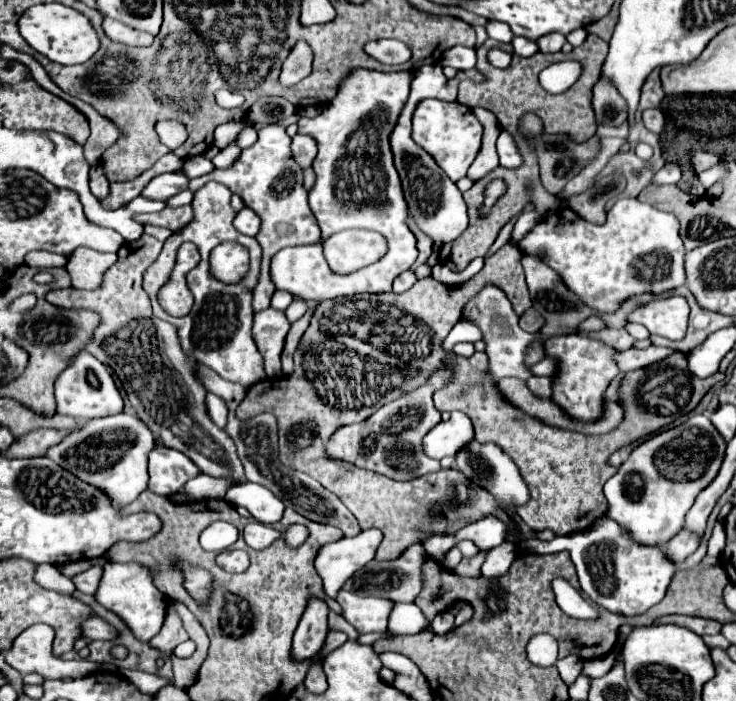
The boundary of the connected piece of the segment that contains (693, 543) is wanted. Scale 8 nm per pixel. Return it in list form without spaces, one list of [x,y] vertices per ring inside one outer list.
[[[685,529],[681,533],[677,533],[677,537],[673,537],[667,547],[665,547],[665,555],[679,565],[681,561],[685,561],[699,545],[699,537],[693,537],[693,533],[685,533]]]

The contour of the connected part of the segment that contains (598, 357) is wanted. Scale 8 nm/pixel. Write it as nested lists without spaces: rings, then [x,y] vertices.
[[[553,335],[545,341],[545,355],[557,361],[553,373],[551,401],[567,415],[581,423],[593,423],[603,417],[607,385],[617,377],[617,349],[585,335]]]

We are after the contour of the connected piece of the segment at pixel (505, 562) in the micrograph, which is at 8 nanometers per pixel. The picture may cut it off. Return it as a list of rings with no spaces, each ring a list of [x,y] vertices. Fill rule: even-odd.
[[[515,543],[499,545],[489,551],[489,555],[481,567],[481,573],[487,577],[501,577],[501,573],[505,573],[509,569],[513,559],[515,559]]]

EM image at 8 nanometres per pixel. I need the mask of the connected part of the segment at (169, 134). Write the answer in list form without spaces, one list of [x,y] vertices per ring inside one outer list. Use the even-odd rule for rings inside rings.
[[[157,121],[155,131],[159,135],[159,141],[163,145],[167,145],[169,149],[177,149],[187,139],[185,127],[181,123],[177,123],[177,121]]]

